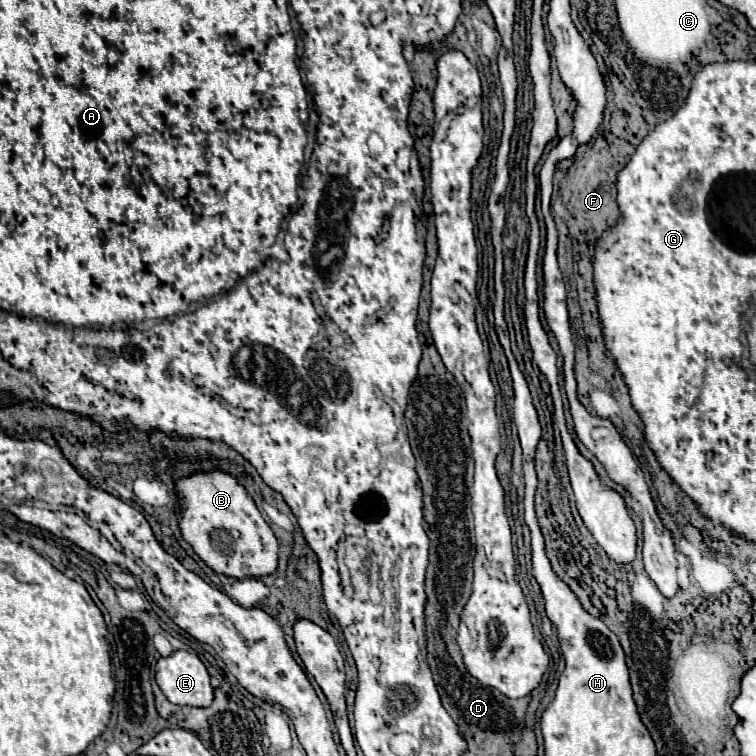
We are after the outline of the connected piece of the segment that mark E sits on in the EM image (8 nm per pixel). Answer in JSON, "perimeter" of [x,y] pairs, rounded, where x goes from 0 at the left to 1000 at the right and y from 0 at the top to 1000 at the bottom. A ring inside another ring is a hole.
{"perimeter":[[[230,861],[206,877],[206,903],[230,933],[278,935],[283,914],[270,877],[255,861]]]}

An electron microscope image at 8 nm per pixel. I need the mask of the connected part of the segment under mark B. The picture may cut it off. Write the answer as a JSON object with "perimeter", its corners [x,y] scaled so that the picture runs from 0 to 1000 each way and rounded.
{"perimeter":[[[296,623],[259,626],[235,634],[233,652],[241,673],[241,710],[280,755],[312,766],[344,766],[365,755],[368,713],[310,628]]]}

